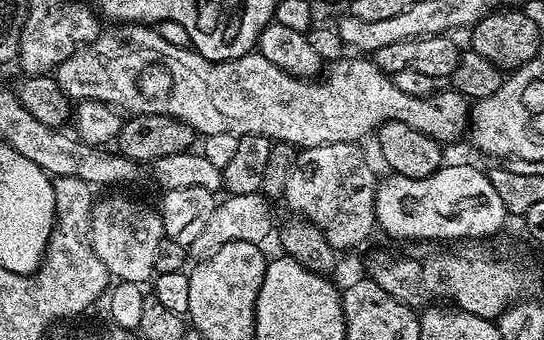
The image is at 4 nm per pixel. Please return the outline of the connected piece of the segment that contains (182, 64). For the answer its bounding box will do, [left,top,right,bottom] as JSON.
[55,23,471,150]

